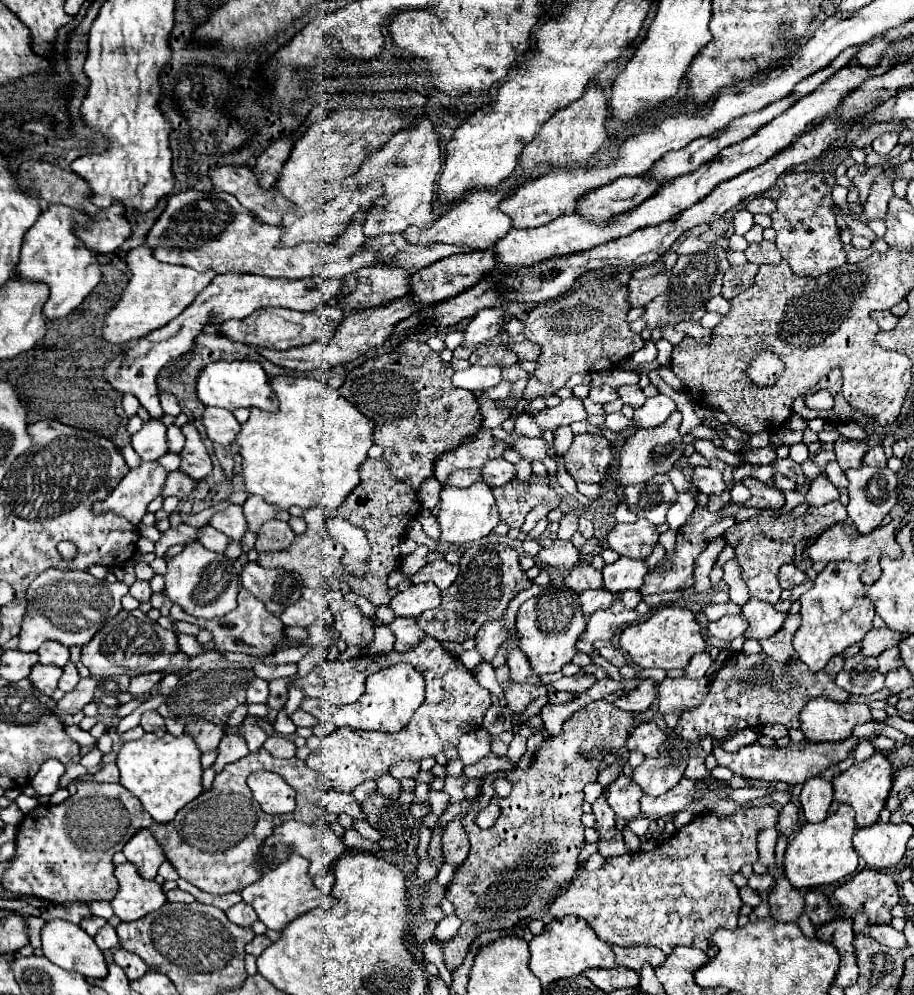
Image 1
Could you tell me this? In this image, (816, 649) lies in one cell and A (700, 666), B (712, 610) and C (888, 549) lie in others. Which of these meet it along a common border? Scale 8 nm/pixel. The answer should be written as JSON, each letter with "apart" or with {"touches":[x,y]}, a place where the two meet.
{"A":"apart","B":"apart","C":{"touches":[855,564]}}

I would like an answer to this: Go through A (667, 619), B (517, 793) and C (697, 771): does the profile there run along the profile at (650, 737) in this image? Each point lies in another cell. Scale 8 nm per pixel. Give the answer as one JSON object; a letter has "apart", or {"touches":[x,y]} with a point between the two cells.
{"A":"apart","B":{"touches":[629,735]},"C":"apart"}

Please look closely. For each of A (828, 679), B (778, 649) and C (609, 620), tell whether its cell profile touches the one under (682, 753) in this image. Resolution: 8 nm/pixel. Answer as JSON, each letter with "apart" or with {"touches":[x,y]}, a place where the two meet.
{"A":{"touches":[682,739]},"B":"apart","C":"apart"}

